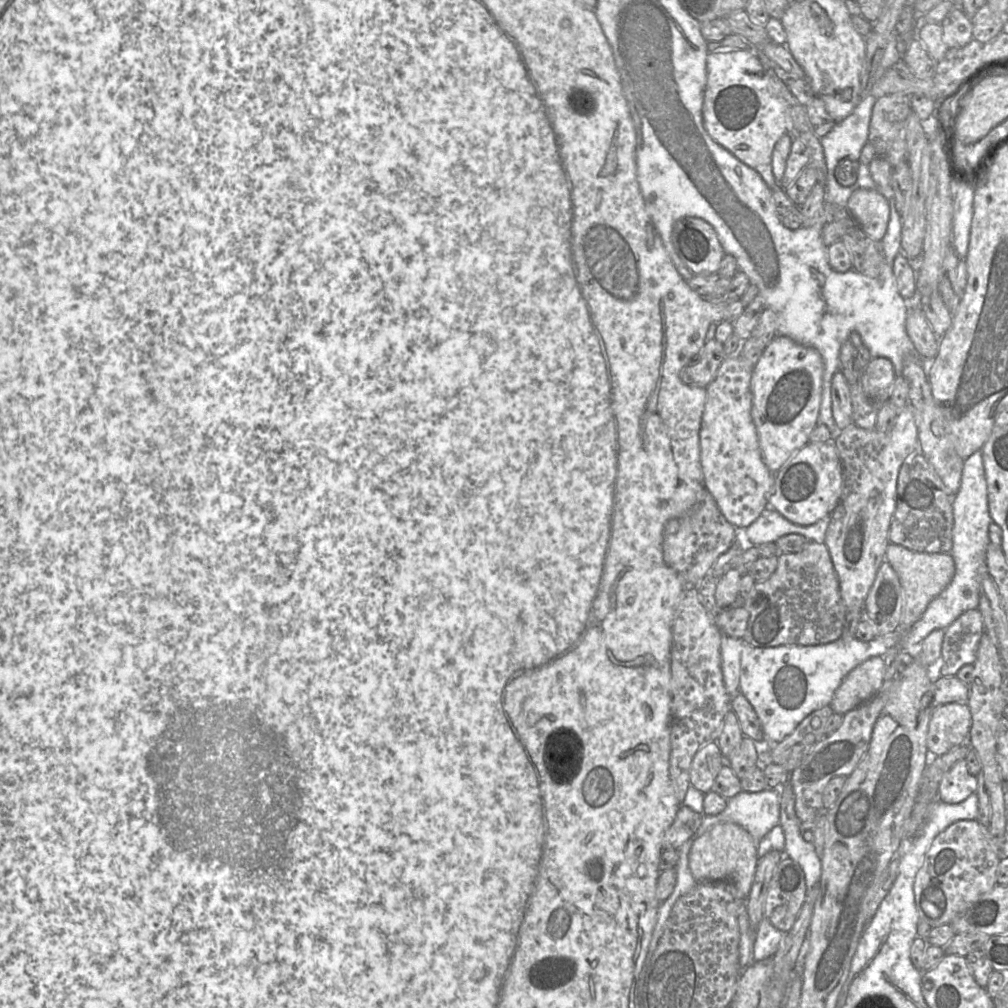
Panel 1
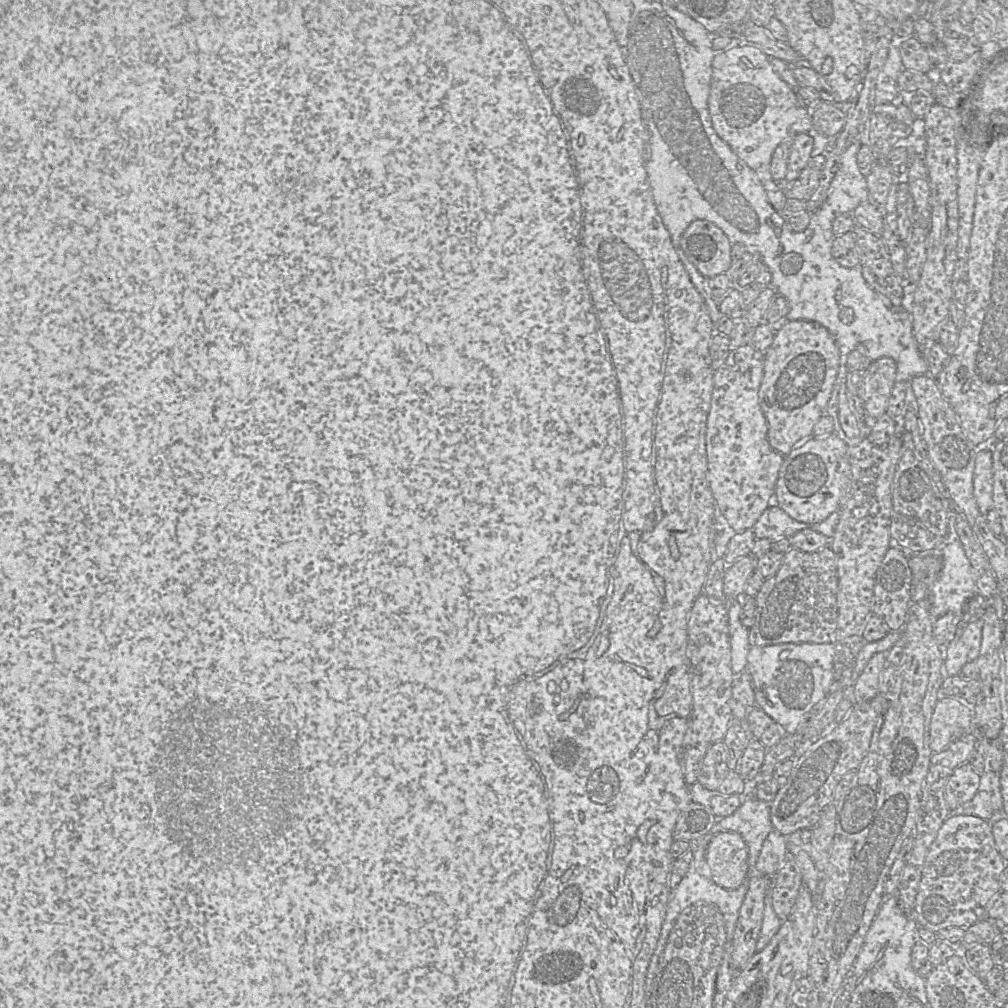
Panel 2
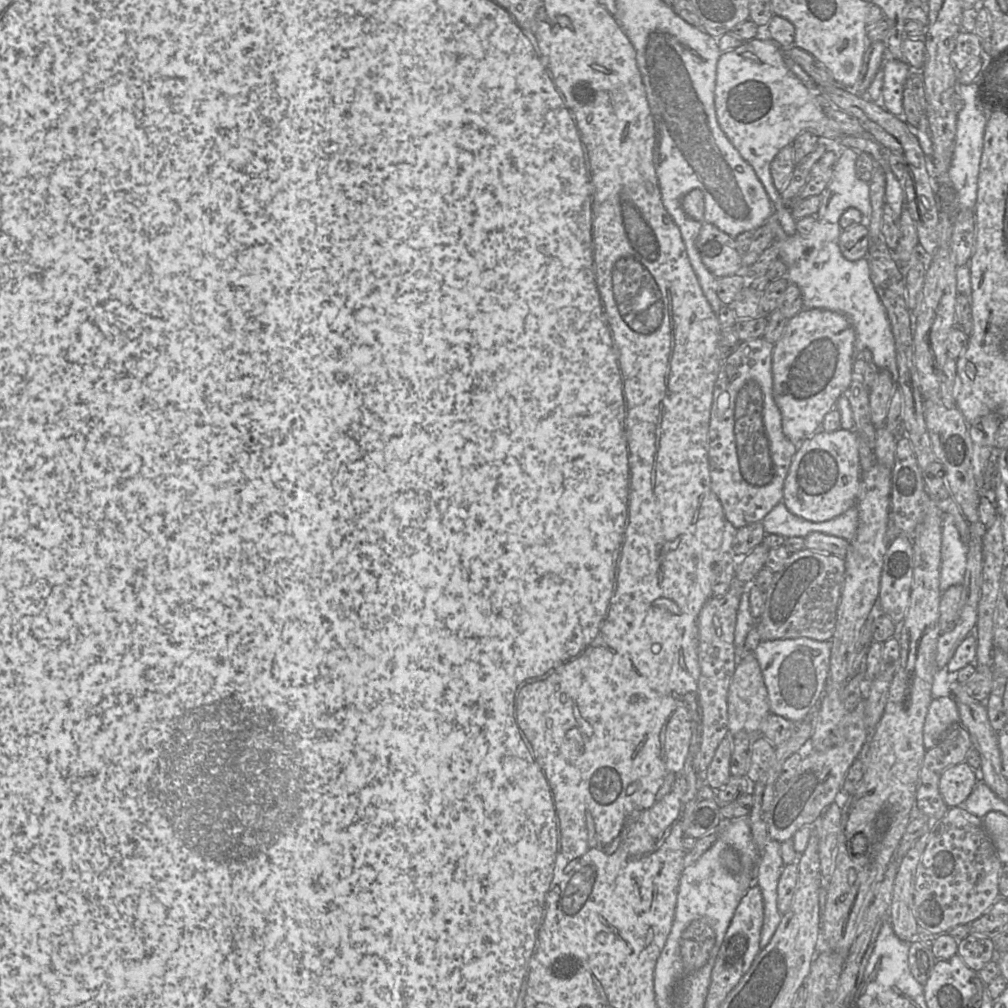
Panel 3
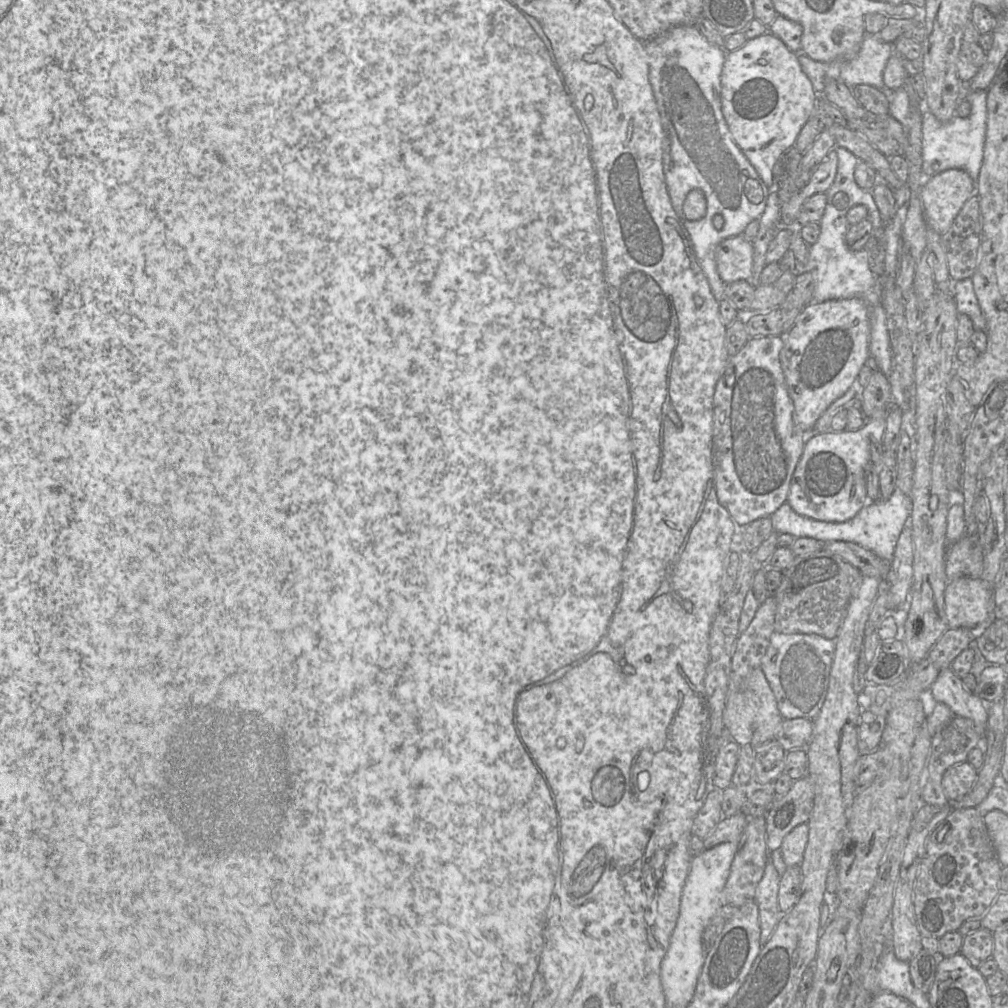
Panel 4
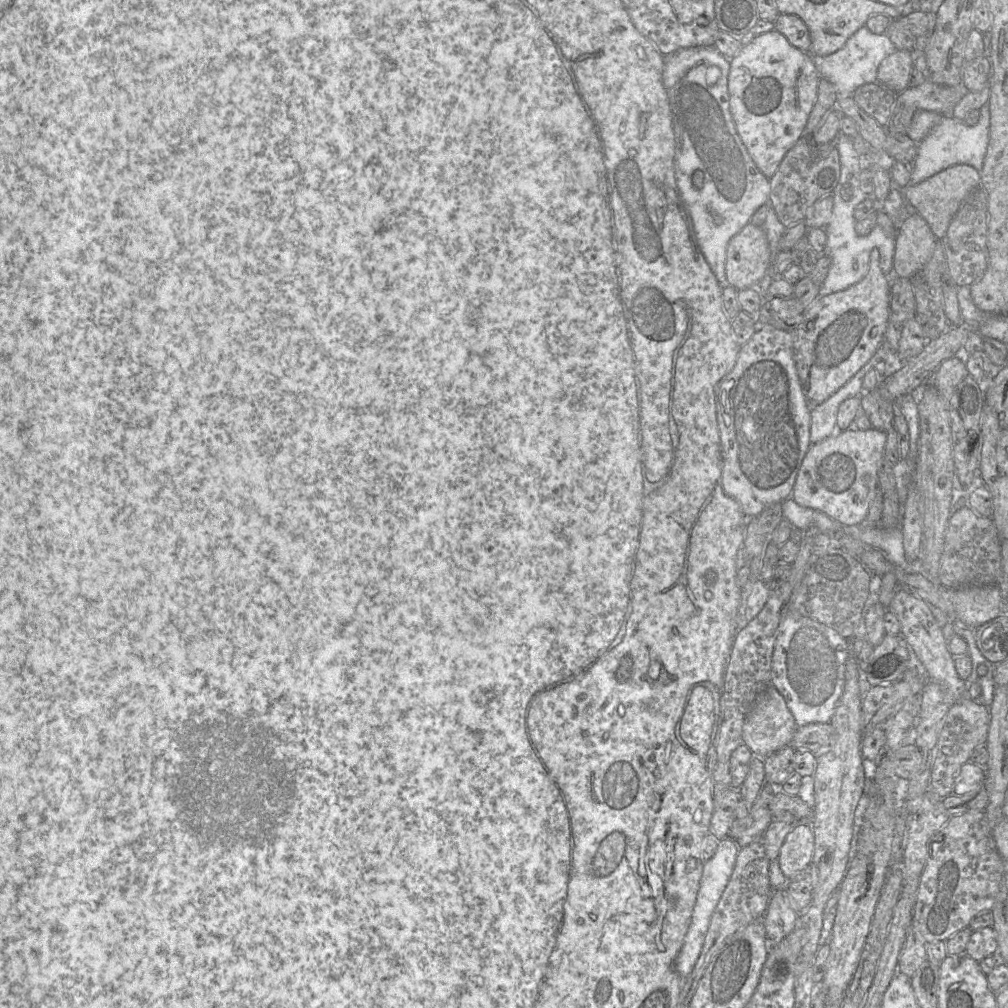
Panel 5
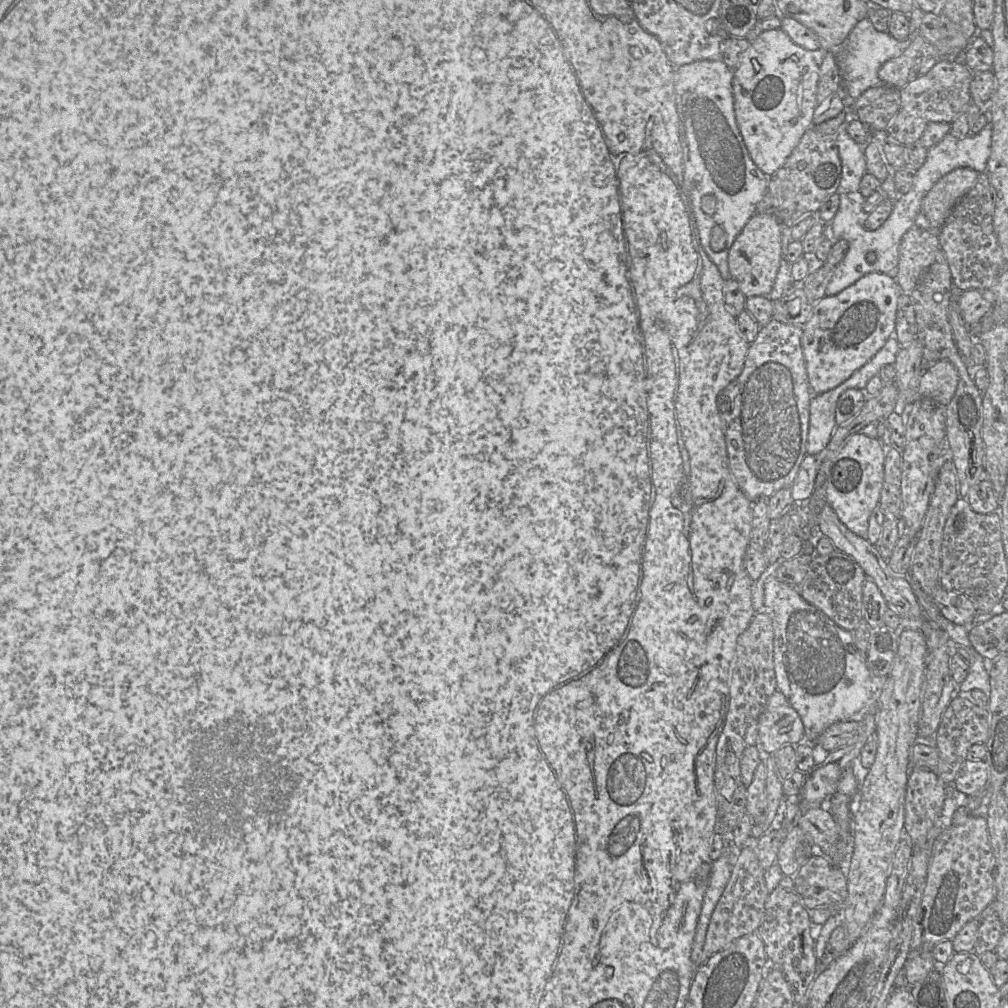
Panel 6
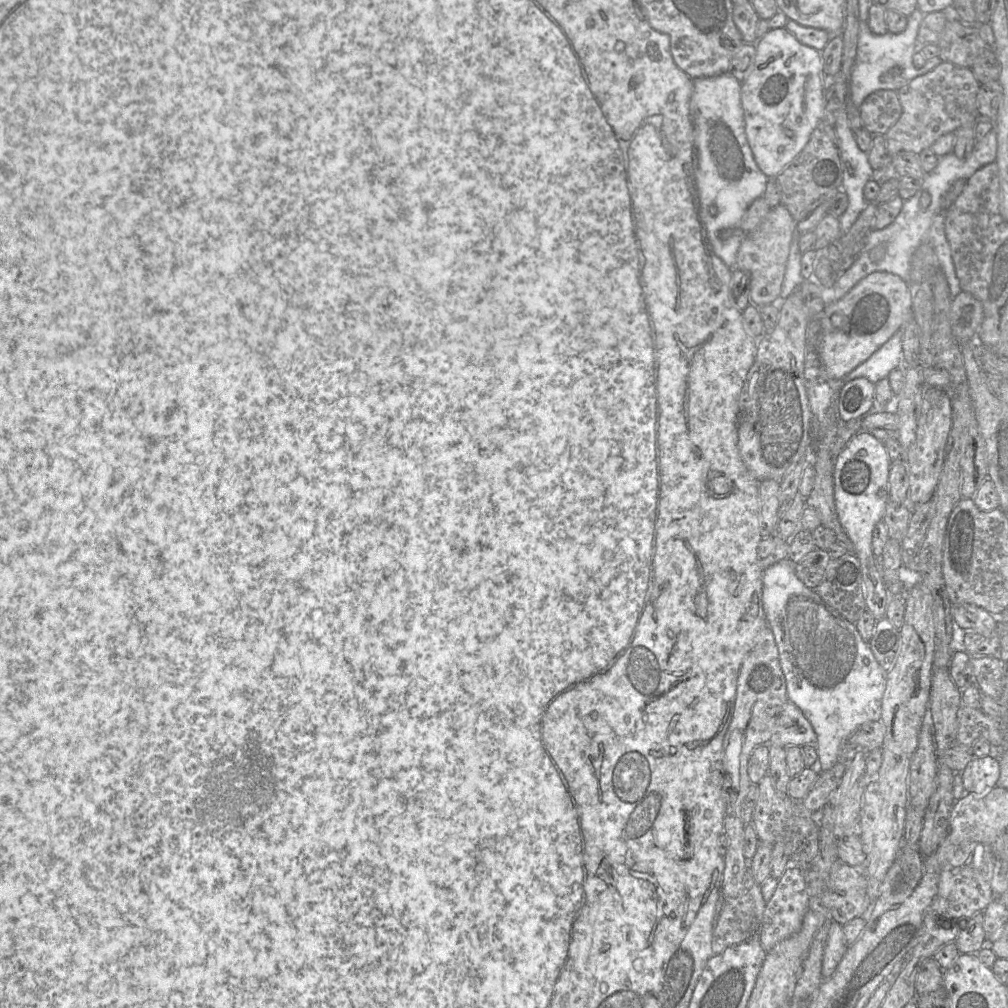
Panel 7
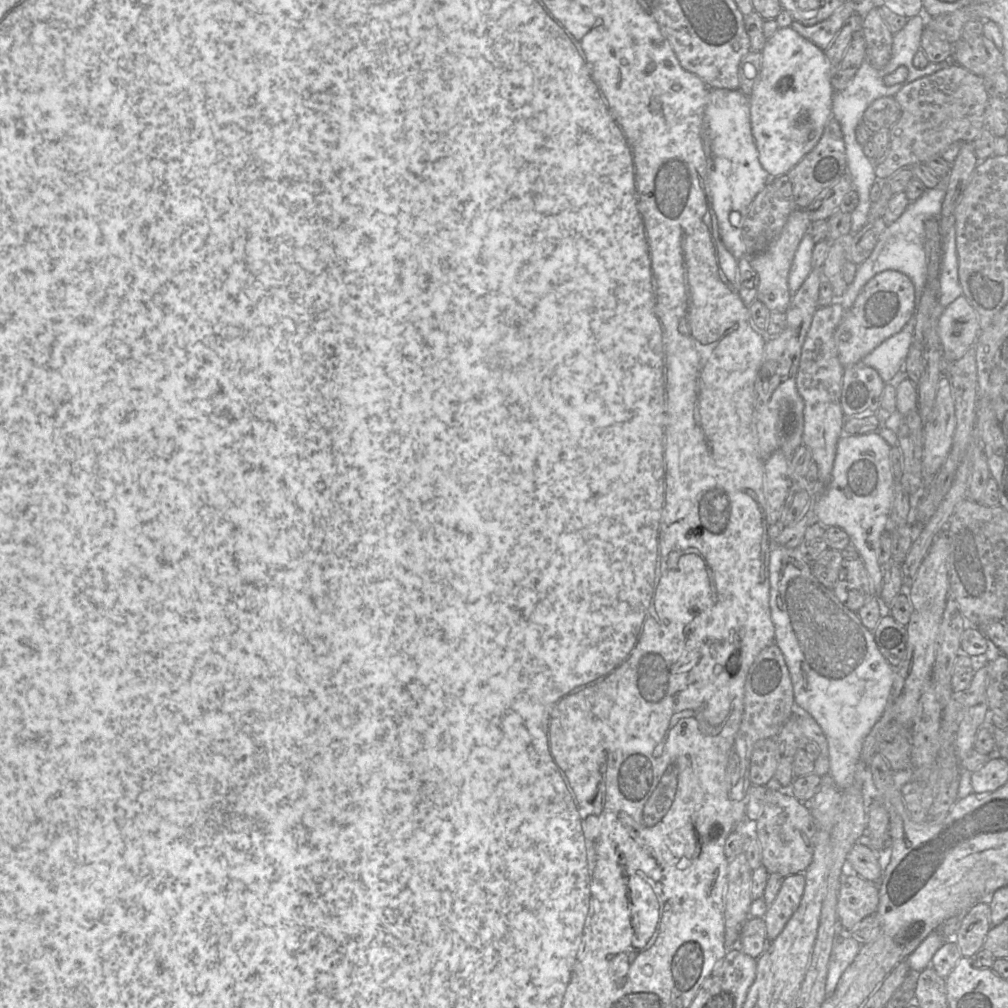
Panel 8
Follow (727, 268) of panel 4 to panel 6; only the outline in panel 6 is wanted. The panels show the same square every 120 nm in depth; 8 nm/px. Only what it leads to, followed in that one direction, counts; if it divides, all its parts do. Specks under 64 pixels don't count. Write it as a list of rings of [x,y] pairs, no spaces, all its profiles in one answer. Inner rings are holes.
[[[755,213],[732,244],[728,255],[729,273],[731,278],[738,282],[740,290],[746,298],[767,296],[773,289],[776,275],[783,258],[781,243],[782,227],[782,222],[775,214]]]

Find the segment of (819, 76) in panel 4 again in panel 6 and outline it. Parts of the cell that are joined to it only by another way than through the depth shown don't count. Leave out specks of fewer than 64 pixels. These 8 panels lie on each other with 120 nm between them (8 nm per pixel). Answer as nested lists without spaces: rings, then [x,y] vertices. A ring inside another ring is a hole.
[[[920,7],[912,9],[909,13],[909,34],[903,41],[896,40],[888,31],[877,31],[867,16],[855,25],[840,48],[826,50],[835,53],[841,75],[841,89],[845,91],[845,96],[849,100],[856,100],[868,88],[883,84],[878,78],[878,70],[886,61],[900,56],[909,47],[919,34],[919,26],[924,14]]]

